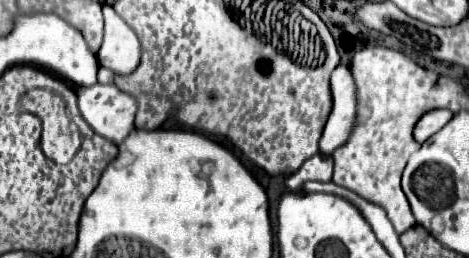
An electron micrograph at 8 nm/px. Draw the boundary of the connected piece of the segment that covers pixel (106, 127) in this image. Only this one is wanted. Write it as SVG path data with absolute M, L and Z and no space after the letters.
M115 84L79 86L75 92L83 118L103 138L121 144L135 130L137 100Z

